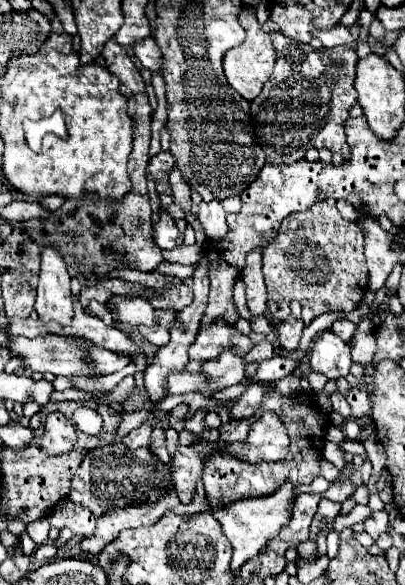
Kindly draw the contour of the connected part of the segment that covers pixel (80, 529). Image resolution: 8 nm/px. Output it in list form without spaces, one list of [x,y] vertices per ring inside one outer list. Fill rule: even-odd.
[[[69,499],[61,501],[61,505],[57,505],[57,509],[53,509],[53,513],[47,517],[51,527],[63,529],[69,527],[73,529],[73,533],[81,535],[81,537],[89,537],[89,533],[93,533],[97,519],[93,517],[93,513],[77,503],[71,503]]]

